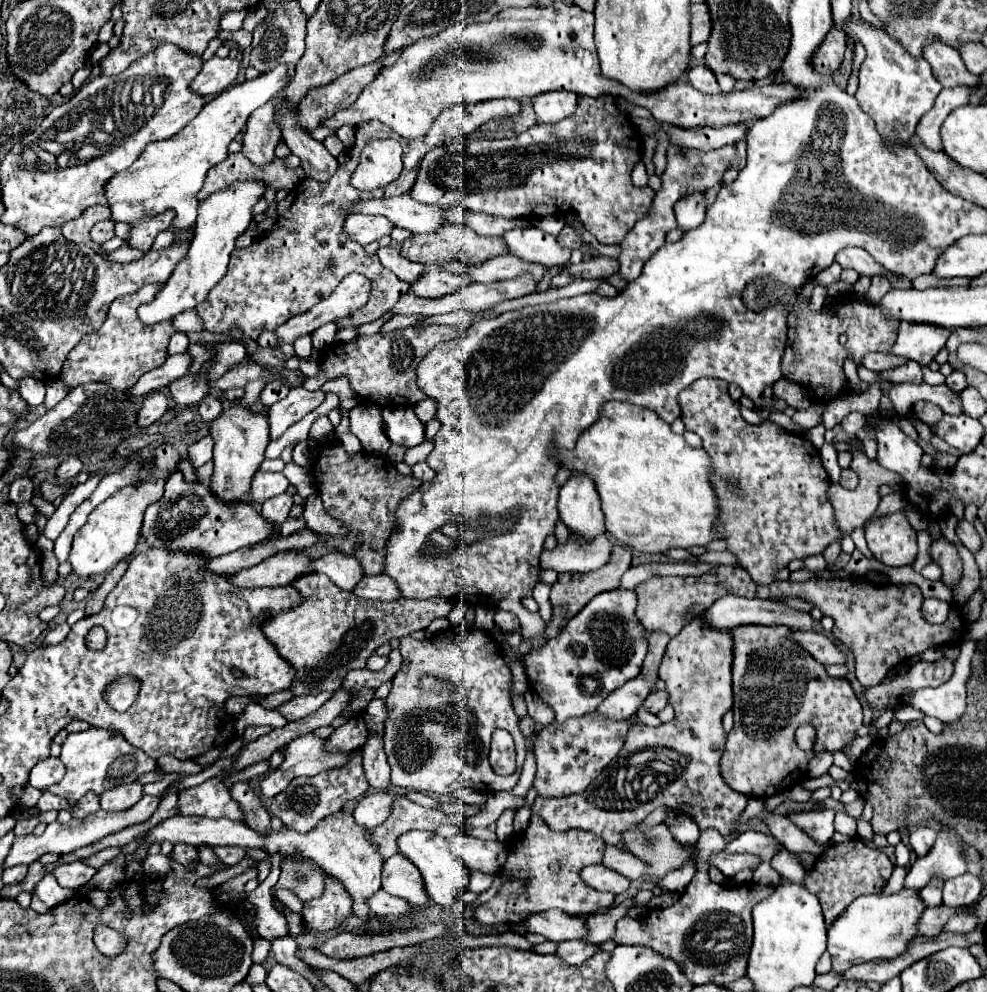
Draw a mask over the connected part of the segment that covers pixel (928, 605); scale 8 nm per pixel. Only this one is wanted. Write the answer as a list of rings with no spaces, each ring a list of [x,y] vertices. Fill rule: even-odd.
[[[926,598],[922,602],[922,618],[928,620],[930,624],[946,622],[948,612],[950,612],[950,604],[948,602],[942,602],[942,600],[936,600],[936,598]]]

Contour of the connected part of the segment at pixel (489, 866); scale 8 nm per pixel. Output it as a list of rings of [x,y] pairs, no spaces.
[[[464,833],[450,838],[450,848],[460,860],[466,862],[470,870],[484,874],[500,872],[508,856],[508,850],[502,842],[486,842]]]

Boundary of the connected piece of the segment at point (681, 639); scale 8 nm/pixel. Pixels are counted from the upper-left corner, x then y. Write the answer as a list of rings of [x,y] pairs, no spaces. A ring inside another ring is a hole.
[[[694,618],[682,632],[670,640],[664,658],[660,662],[660,680],[666,684],[670,704],[674,706],[674,720],[658,728],[644,726],[636,722],[630,726],[626,744],[620,754],[604,768],[604,772],[580,794],[568,798],[536,798],[532,806],[532,816],[540,816],[552,830],[566,832],[572,828],[594,832],[606,844],[620,844],[620,834],[642,822],[654,808],[666,806],[676,812],[690,816],[700,830],[718,830],[724,836],[730,836],[736,828],[734,822],[740,820],[748,798],[736,794],[724,778],[720,778],[720,756],[724,752],[726,732],[722,728],[722,716],[732,708],[732,636],[728,630],[710,628],[702,618]]]

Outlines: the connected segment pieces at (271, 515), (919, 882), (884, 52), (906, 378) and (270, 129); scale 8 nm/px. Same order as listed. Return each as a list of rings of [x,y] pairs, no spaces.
[[[288,492],[284,494],[278,494],[276,498],[270,498],[262,504],[262,516],[270,522],[276,522],[276,524],[282,524],[286,518],[288,518],[288,512],[292,508],[294,500]]]
[[[938,834],[936,844],[928,852],[928,856],[916,858],[916,862],[910,866],[904,886],[920,890],[934,876],[948,880],[966,872],[968,872],[968,866],[964,862],[964,854],[960,854],[960,846],[956,846],[956,842],[948,838],[948,834]]]
[[[850,18],[848,34],[852,40],[860,40],[866,48],[866,60],[860,68],[860,86],[856,92],[860,108],[876,122],[876,130],[882,138],[892,138],[896,132],[896,138],[900,138],[900,142],[906,142],[908,136],[914,134],[920,118],[932,108],[932,102],[940,94],[940,82],[934,78],[924,58],[912,58],[882,28],[874,28],[862,20]]]
[[[908,362],[908,364],[900,366],[900,368],[882,372],[880,376],[884,380],[894,382],[894,384],[900,384],[900,382],[916,382],[916,384],[920,384],[920,382],[923,382],[923,373],[920,370],[920,364],[917,362]]]
[[[270,100],[262,108],[258,108],[246,124],[242,152],[256,166],[264,166],[264,164],[272,162],[274,148],[282,140],[280,126],[276,124],[276,110],[278,110],[278,104],[274,100]]]

